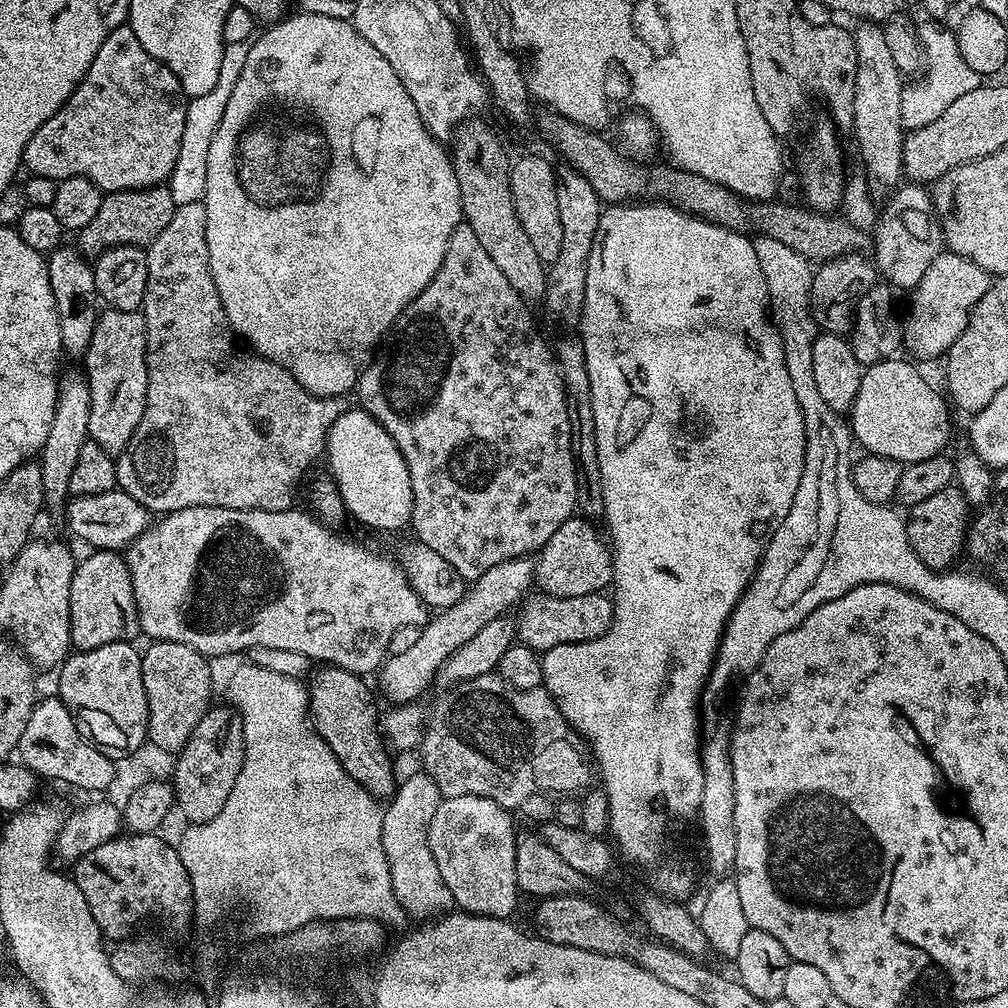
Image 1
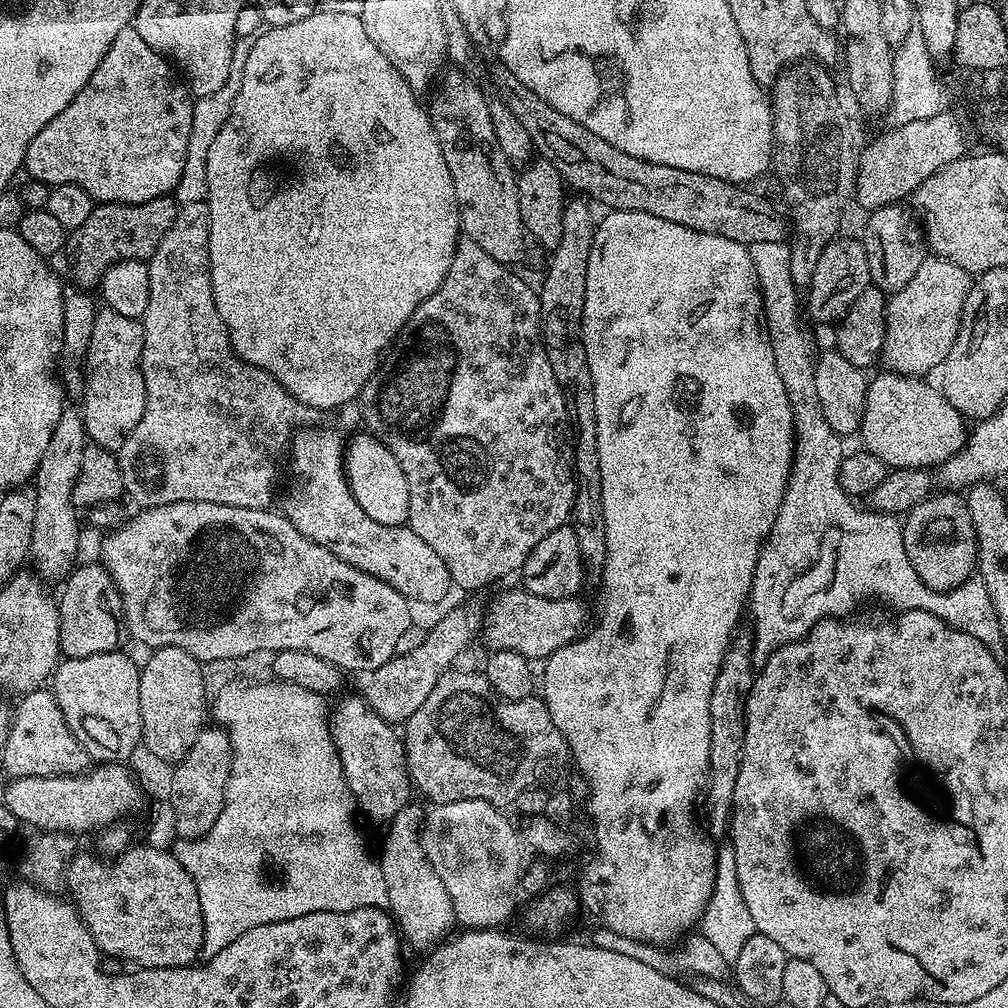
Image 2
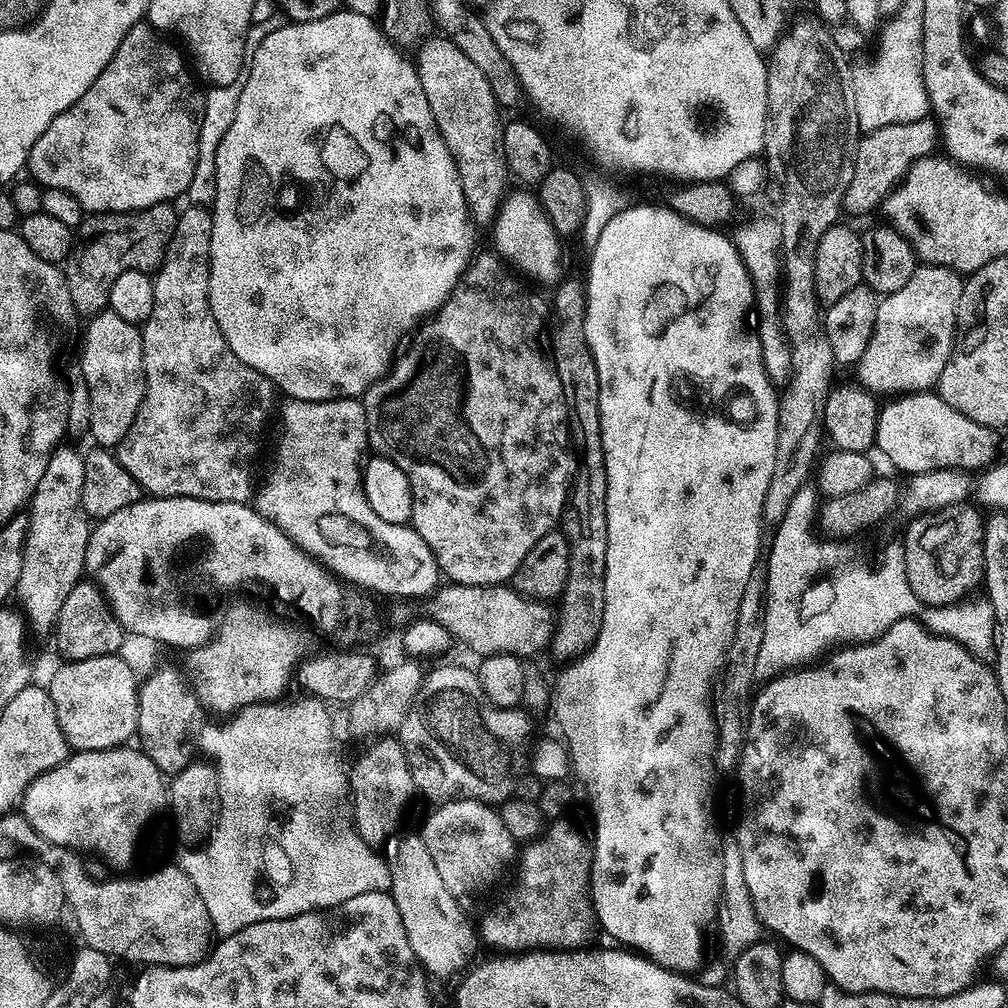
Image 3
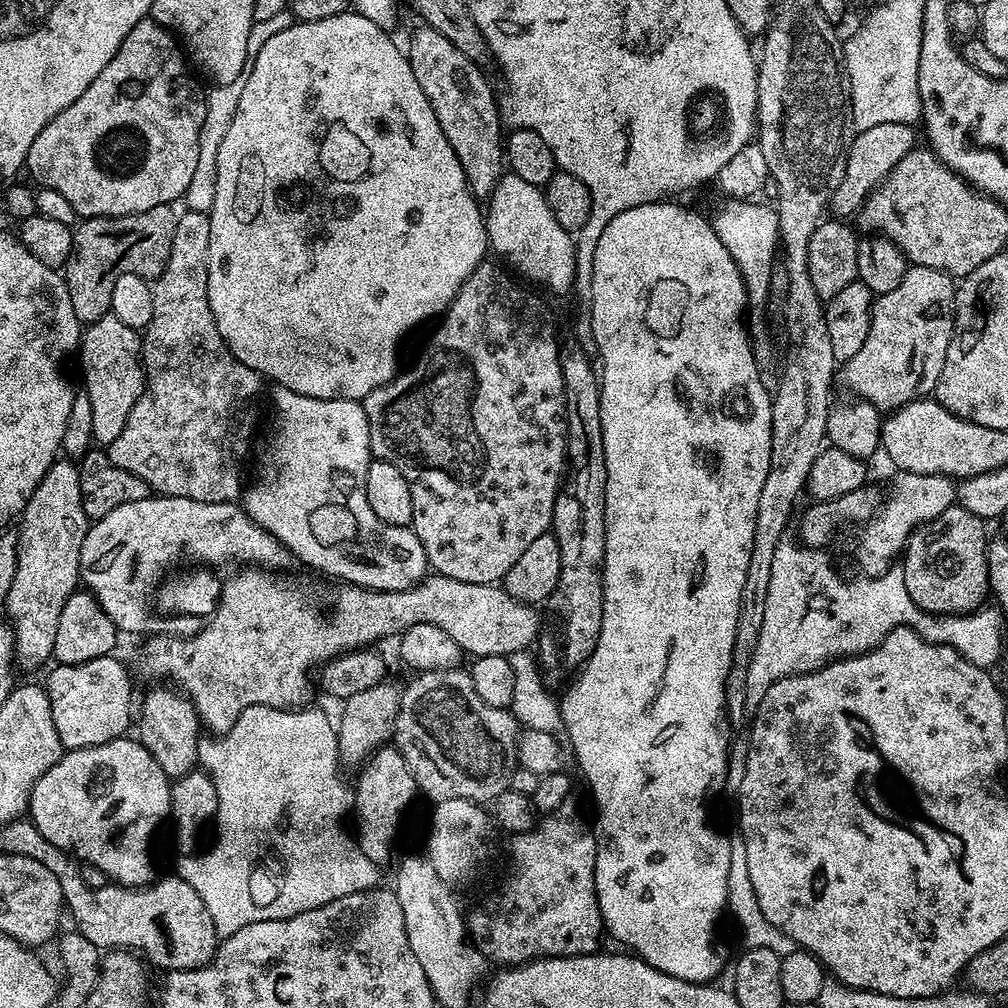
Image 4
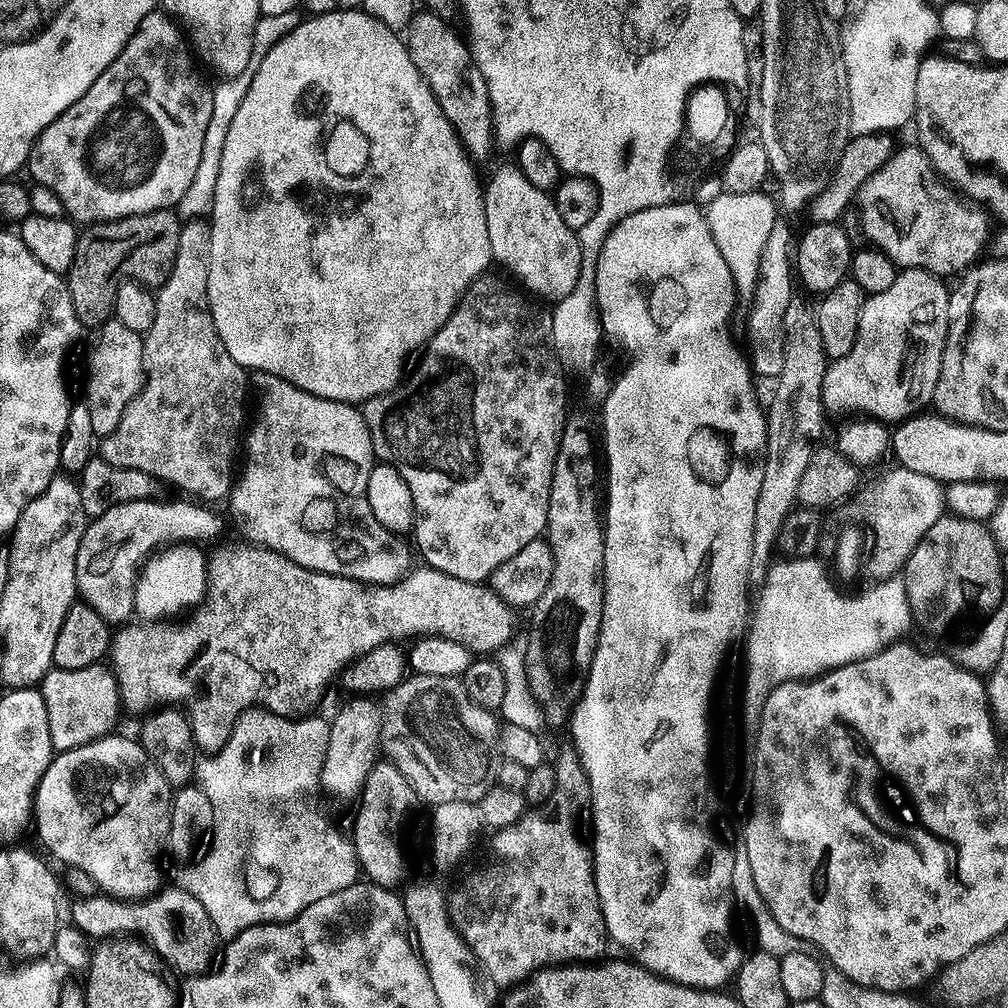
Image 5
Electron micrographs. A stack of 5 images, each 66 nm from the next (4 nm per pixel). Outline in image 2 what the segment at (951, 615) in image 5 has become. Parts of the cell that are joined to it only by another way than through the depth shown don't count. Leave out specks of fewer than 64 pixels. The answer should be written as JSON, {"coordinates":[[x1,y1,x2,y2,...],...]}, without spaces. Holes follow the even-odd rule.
{"coordinates":[[940,490,903,517,906,554,918,570,918,578,934,590,950,590,966,582,977,571,976,531,967,499,956,490]]}

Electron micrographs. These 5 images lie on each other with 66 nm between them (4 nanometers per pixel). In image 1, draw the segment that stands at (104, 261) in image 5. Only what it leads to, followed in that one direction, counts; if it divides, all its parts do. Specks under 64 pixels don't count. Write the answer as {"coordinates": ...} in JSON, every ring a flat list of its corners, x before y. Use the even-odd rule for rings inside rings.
{"coordinates":[[166,186,131,188,105,195,98,215,78,233,78,247,85,257,97,258,108,248,124,245,147,246,166,230,170,218,174,218,178,205,170,198]]}

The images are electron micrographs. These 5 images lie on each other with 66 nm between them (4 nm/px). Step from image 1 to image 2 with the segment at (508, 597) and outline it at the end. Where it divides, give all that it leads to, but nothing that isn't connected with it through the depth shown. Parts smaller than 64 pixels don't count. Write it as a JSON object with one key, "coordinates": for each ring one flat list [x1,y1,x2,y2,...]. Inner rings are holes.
{"coordinates":[[460,604,452,608,436,625,425,631,425,637,410,653,391,656,378,670,367,673,362,695,368,705,383,720,400,726,408,721,426,702,430,690,438,686,438,682,453,667,452,664,464,651,482,628,482,608,476,604]]}

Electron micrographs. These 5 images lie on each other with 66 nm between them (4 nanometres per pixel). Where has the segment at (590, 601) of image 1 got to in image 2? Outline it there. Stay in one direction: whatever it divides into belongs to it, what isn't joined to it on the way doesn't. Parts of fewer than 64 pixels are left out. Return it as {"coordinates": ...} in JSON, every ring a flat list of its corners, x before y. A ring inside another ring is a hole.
{"coordinates":[[516,586,513,592,502,593,489,608,486,608,482,636,488,639,489,649,514,650,527,660,547,661,548,656,554,654,554,650,579,640,589,627,588,612,580,602,576,598,538,598,538,594,530,594,524,591,523,587]]}

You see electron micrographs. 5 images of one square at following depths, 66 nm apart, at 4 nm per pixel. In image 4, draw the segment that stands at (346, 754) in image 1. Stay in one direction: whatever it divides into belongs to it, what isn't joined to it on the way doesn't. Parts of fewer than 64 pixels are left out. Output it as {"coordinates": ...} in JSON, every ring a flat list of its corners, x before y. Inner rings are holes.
{"coordinates":[[394,746,377,748,359,772,360,777,357,778,356,784,354,783,354,817,356,816,357,822,360,823,358,843,366,854,366,858,370,858,377,866,384,866,384,863,392,856,392,839,400,828,400,815,407,810,408,803,418,796,418,789,400,751]]}

